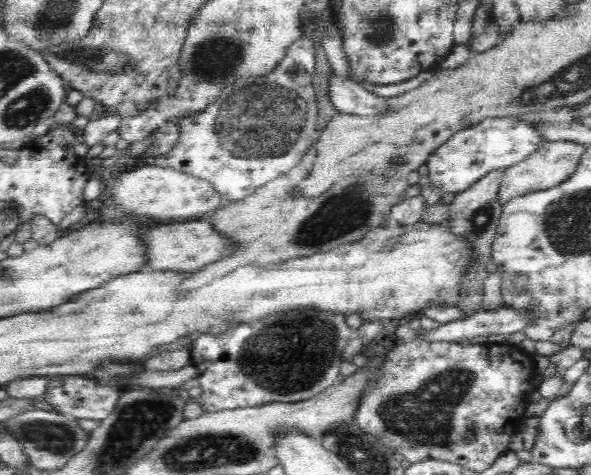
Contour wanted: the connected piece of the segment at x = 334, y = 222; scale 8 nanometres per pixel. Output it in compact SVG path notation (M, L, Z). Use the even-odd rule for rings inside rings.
M317 45L318 63L316 64L316 74L313 78L314 88L318 95L317 103L317 121L315 123L315 135L312 136L311 145L307 147L307 153L303 155L303 159L299 161L299 165L291 167L287 173L279 175L276 179L267 181L263 185L259 185L251 195L247 195L243 199L237 201L226 201L222 207L210 213L213 218L214 226L219 231L225 231L227 235L234 236L234 239L242 240L246 243L245 251L231 254L229 258L220 259L218 262L212 263L210 266L201 268L199 275L195 275L195 279L191 279L191 283L187 283L187 287L201 287L205 283L211 283L217 277L227 275L227 272L233 271L247 263L267 264L270 261L280 261L289 259L289 257L297 255L311 255L311 253L327 251L328 248L337 247L339 243L351 243L352 240L360 239L363 233L369 227L379 225L381 221L385 221L385 217L389 217L393 206L401 199L401 195L409 189L409 181L405 176L395 179L395 177L383 177L383 175L375 175L375 173L359 173L359 175L351 175L351 177L343 177L339 181L333 183L333 187L329 191L333 193L321 193L317 197L301 197L299 191L301 183L307 179L307 175L311 175L315 159L317 159L318 143L321 142L322 133L326 130L329 122L335 121L341 114L332 102L330 96L330 79L333 76L332 67L328 62L326 53L322 51L321 46Z

